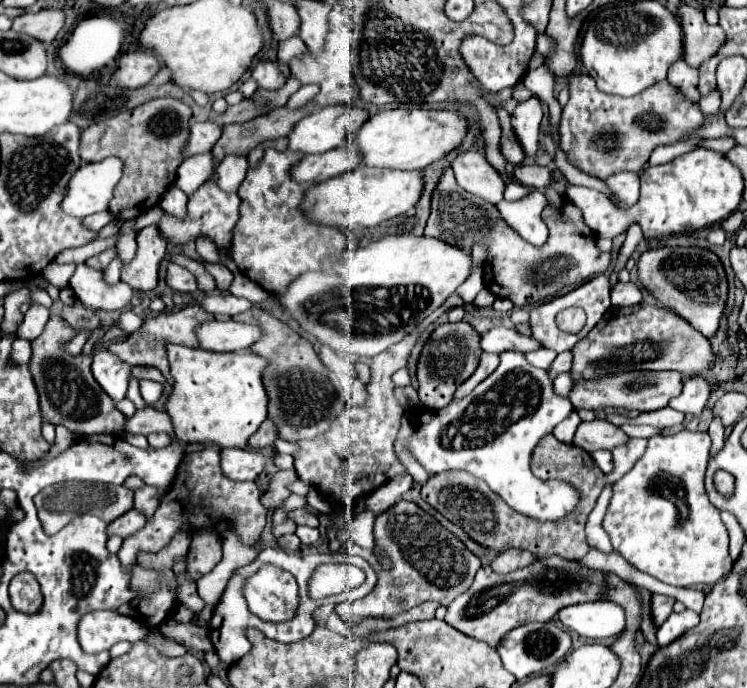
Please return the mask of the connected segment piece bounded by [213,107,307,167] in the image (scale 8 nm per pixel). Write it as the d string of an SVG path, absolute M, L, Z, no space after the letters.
M277 107L269 111L267 115L255 117L243 125L227 125L223 127L221 139L213 147L213 163L215 167L223 161L227 155L241 155L247 157L247 153L257 147L263 141L287 137L291 131L291 125L297 123L307 115L305 109L291 111L287 107Z

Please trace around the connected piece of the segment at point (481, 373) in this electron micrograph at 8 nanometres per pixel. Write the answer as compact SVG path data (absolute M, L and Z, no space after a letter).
M483 353L481 355L481 361L479 361L479 367L475 369L475 373L459 385L459 389L455 391L455 397L463 397L463 395L469 395L487 375L491 375L491 371L495 371L495 367L499 365L499 357L497 355L491 355L491 353Z

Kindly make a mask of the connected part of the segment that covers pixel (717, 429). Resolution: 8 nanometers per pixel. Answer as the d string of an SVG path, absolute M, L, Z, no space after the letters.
M715 417L715 419L711 421L711 425L709 425L709 435L711 435L711 439L713 439L711 455L715 455L715 451L717 451L719 447L723 447L723 443L725 443L725 437L723 437L723 423L721 423L719 417Z

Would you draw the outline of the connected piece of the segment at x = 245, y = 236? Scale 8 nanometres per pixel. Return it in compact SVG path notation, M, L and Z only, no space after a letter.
M267 149L261 163L247 171L237 191L241 199L239 221L233 229L229 255L243 275L271 293L283 293L303 271L319 271L323 257L339 255L339 251L347 247L347 235L343 229L313 225L301 213L299 205L303 193L313 183L295 183L289 177L289 169L299 157L303 157L303 153L279 153L275 149Z

